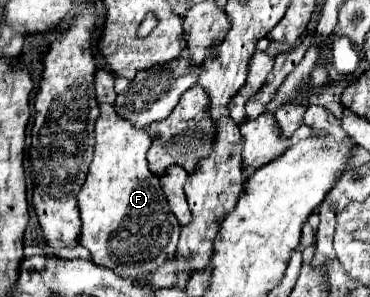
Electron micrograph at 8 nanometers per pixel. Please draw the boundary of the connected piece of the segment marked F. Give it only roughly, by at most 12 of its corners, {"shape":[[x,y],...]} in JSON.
{"shape":[[100,104],[76,196],[80,244],[120,278],[152,272],[180,226],[148,132]]}

